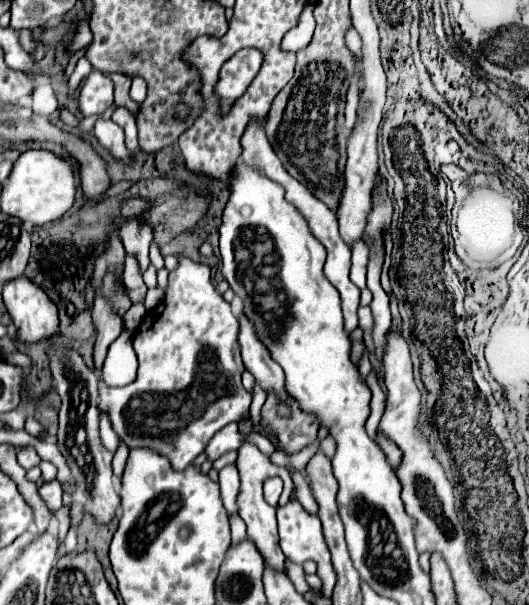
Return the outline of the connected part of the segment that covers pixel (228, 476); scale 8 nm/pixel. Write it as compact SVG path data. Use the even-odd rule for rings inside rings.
M229 464L219 472L219 488L221 488L223 506L231 514L235 514L237 512L235 500L237 500L237 494L239 494L239 472L237 472L235 464Z

